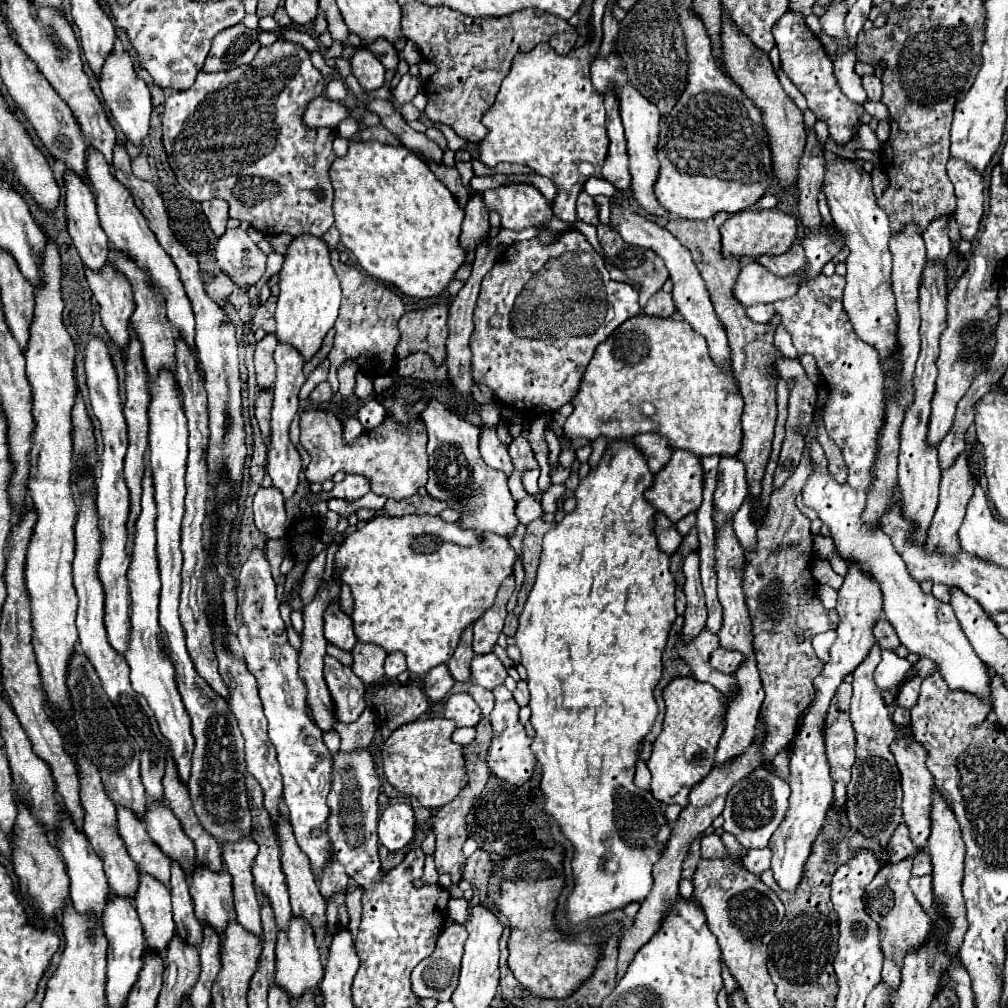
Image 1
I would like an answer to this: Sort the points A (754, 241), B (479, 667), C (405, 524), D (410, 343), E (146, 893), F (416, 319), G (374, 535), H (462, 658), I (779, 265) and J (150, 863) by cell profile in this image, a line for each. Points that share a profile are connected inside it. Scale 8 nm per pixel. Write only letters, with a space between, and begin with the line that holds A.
A
B
C G
D F
E
H
I
J

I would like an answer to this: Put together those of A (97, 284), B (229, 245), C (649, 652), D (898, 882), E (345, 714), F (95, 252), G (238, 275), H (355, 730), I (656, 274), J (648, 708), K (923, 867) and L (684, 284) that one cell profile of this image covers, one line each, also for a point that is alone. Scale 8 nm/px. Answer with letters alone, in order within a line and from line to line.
A
B G
C J
D
E
F
H
I
K
L

